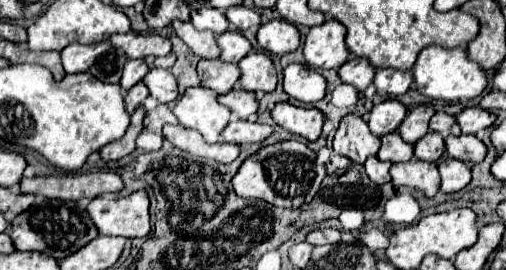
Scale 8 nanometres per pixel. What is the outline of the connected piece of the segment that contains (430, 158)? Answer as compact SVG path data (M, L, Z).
M427 132L421 140L415 142L415 156L425 162L437 162L445 152L445 140L437 132Z

